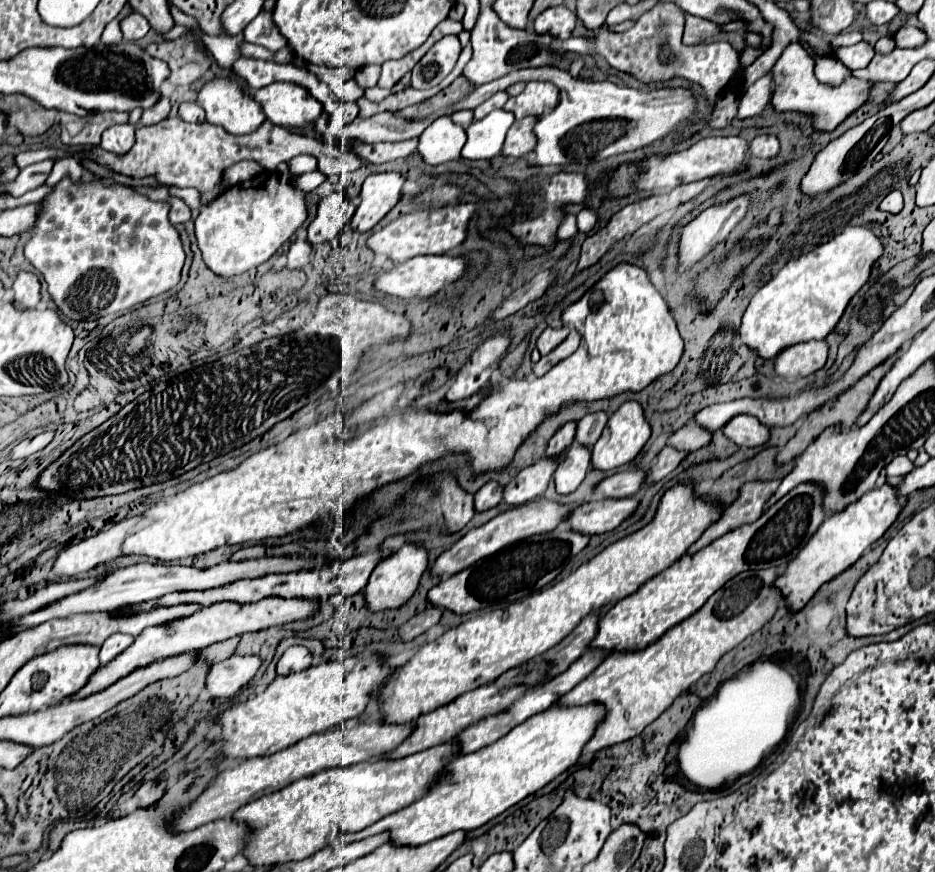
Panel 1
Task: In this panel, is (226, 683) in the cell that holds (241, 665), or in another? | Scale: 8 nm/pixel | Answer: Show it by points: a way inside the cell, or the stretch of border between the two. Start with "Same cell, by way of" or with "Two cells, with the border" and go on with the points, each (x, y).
Same cell, by way of (236, 676)

